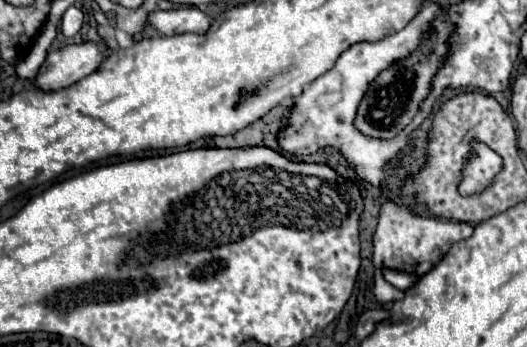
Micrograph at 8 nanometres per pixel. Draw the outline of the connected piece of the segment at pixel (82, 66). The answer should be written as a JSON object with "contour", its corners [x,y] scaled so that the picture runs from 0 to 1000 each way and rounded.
{"contour":[[[146,124],[93,147],[63,245],[70,256],[85,256],[85,268],[123,256],[146,239],[154,222],[176,210],[188,193],[192,170],[207,153],[207,141],[184,124]]]}

